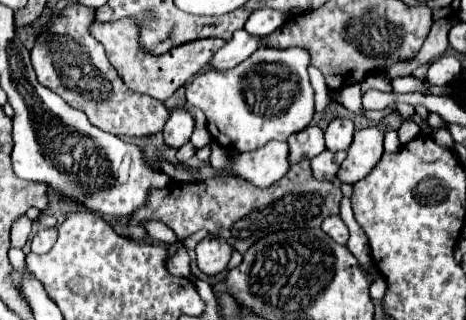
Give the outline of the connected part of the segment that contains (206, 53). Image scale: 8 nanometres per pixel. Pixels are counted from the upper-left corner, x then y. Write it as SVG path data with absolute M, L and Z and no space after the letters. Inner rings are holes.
M113 21L103 25L91 25L91 35L105 47L109 63L117 69L123 83L141 95L149 95L157 101L167 101L181 85L185 85L189 79L193 79L213 57L213 53L225 45L223 39L203 39L203 41L191 41L187 45L181 45L179 49L173 49L171 53L165 53L163 57L155 57L139 49L139 25L135 21Z

